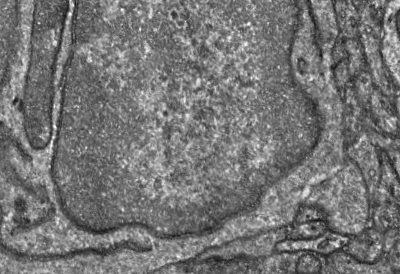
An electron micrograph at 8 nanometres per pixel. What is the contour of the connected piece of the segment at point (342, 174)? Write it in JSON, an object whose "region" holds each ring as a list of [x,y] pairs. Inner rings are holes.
{"region":[[[348,159],[344,167],[332,178],[315,186],[304,201],[304,206],[314,206],[325,213],[324,221],[329,230],[355,237],[369,228],[370,201],[367,186],[358,165]]]}

